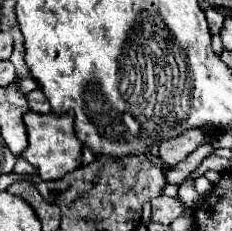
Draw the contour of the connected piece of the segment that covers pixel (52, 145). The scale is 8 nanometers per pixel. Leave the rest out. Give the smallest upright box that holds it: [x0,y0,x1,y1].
[21,112,81,180]

